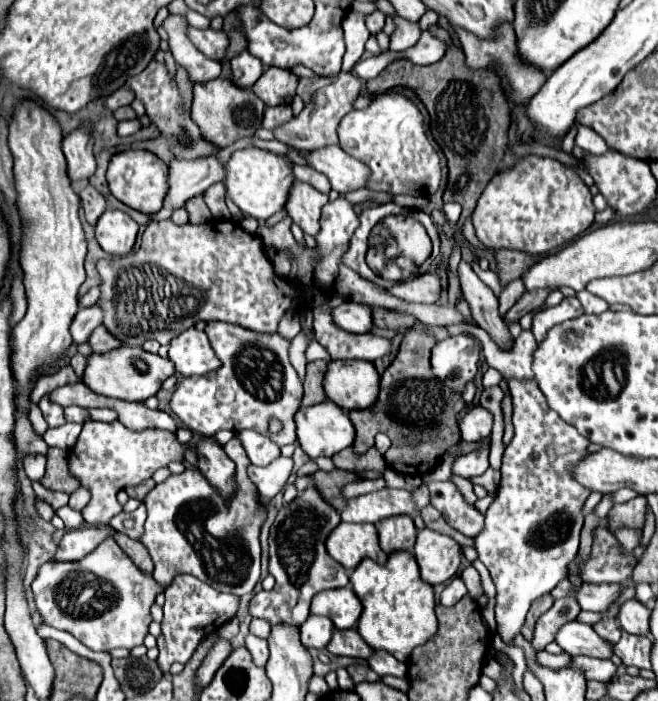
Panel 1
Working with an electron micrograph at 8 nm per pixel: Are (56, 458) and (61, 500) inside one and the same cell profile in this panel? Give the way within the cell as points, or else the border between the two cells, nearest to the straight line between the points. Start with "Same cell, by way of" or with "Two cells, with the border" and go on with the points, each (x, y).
Two cells, with the border (39, 481), (47, 490), (55, 492), (64, 492), (70, 495)

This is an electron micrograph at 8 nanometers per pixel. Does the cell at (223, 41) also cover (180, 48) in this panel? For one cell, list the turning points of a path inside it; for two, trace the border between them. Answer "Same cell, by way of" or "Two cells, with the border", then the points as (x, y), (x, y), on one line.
Two cells, with the border (189, 24), (186, 25), (186, 35), (189, 37), (190, 43), (193, 43), (194, 47), (202, 52), (202, 55), (220, 62)

